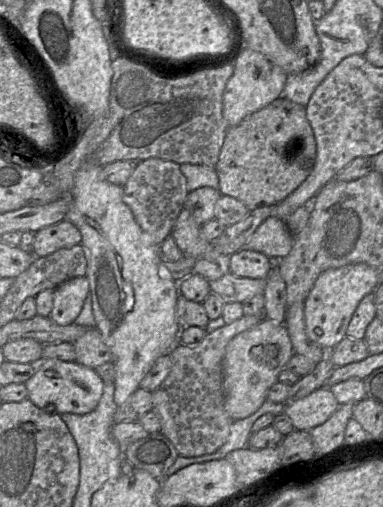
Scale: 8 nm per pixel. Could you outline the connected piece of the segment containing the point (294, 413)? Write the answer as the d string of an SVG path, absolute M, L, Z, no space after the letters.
M323 386L304 398L298 399L294 402L287 402L285 404L284 413L290 417L296 430L310 431L325 423L339 406L340 405L330 388Z

